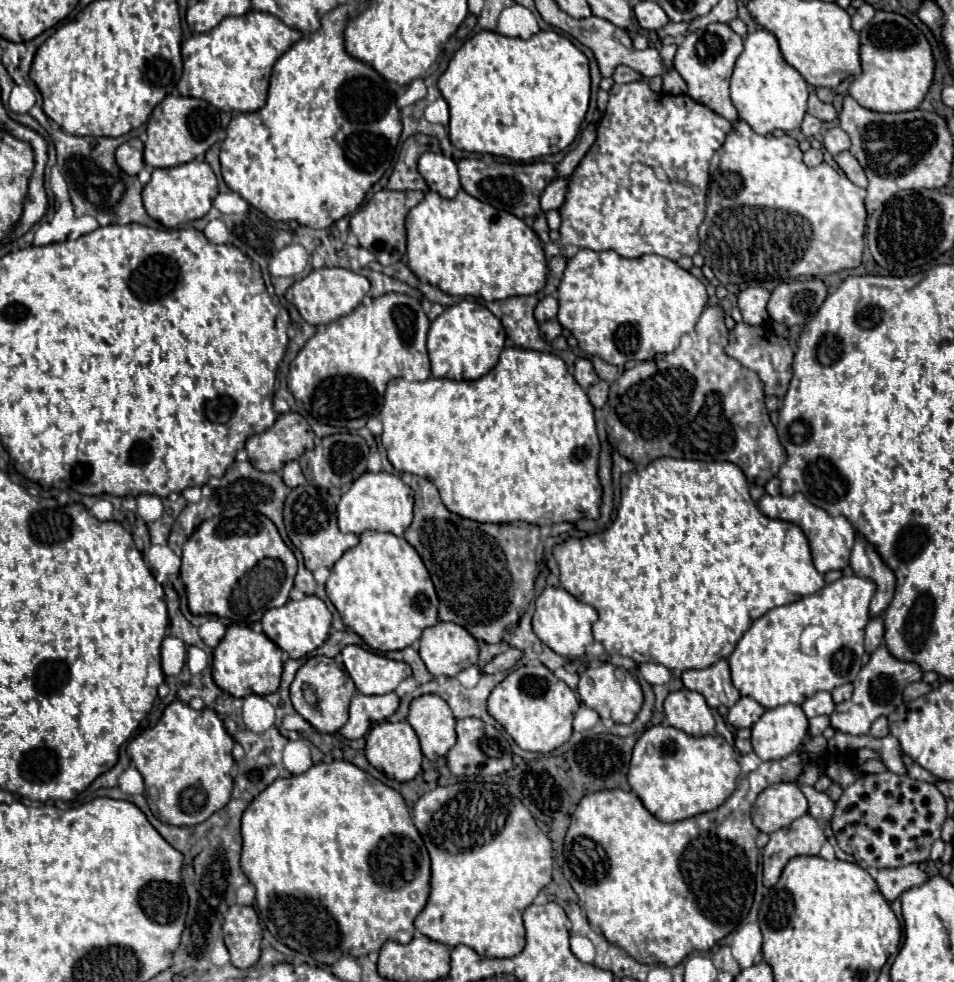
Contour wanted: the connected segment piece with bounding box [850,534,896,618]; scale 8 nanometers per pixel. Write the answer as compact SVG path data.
M856 534L856 544L850 554L850 566L856 576L868 578L876 584L878 590L870 602L870 618L882 616L894 596L894 586L896 586L894 572L882 562L874 546L866 542L866 538L860 534Z

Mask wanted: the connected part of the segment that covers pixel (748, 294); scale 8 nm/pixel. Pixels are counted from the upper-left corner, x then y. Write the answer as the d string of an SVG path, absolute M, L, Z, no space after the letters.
M750 286L738 294L738 308L744 316L744 322L750 326L760 326L768 320L766 304L770 300L770 292L760 286Z

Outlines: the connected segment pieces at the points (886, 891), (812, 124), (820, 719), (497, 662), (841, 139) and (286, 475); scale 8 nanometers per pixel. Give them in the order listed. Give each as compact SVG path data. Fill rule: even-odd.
M908 864L900 868L882 868L878 870L878 876L876 876L878 888L888 902L896 900L904 890L922 886L926 880L928 876L918 864Z
M810 114L804 116L804 122L802 122L802 134L804 134L806 138L816 136L816 134L820 132L820 128L822 128L822 122L820 122L818 118L814 118L814 116L810 116Z
M816 716L816 718L812 718L810 720L810 736L822 734L828 726L830 726L830 718L828 716Z
M508 648L504 654L496 656L492 662L486 664L484 674L496 674L496 672L502 672L502 670L512 670L518 664L520 658L522 658L522 650Z
M840 126L830 128L830 130L826 132L826 136L824 136L824 148L826 148L832 156L836 156L836 154L840 154L840 152L846 152L850 146L850 136L848 136Z
M290 462L290 464L286 464L286 466L282 468L280 474L282 474L282 480L284 480L284 484L286 484L288 488L296 488L296 486L306 484L306 478L304 478L304 474L302 474L298 462Z

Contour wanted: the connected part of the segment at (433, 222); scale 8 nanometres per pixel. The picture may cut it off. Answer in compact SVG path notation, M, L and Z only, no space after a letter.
M460 190L460 192L458 192L454 198L450 198L450 200L438 196L436 192L426 192L424 200L422 200L418 206L414 206L414 208L410 210L410 214L406 216L406 230L408 230L408 252L406 252L406 254L408 254L408 268L416 274L416 278L418 278L420 282L438 286L438 288L440 288L444 294L448 294L448 296L474 296L474 298L484 298L484 300L490 302L490 300L504 300L504 298L512 298L512 296L530 296L530 294L540 292L540 290L544 288L544 284L546 284L548 260L546 260L546 256L544 256L542 242L540 242L540 238L536 236L536 232L534 232L530 226L526 226L524 220L516 218L514 214L510 214L510 212L500 212L500 210L496 210L494 206L484 204L484 202L476 200L474 196L466 194L464 190Z

